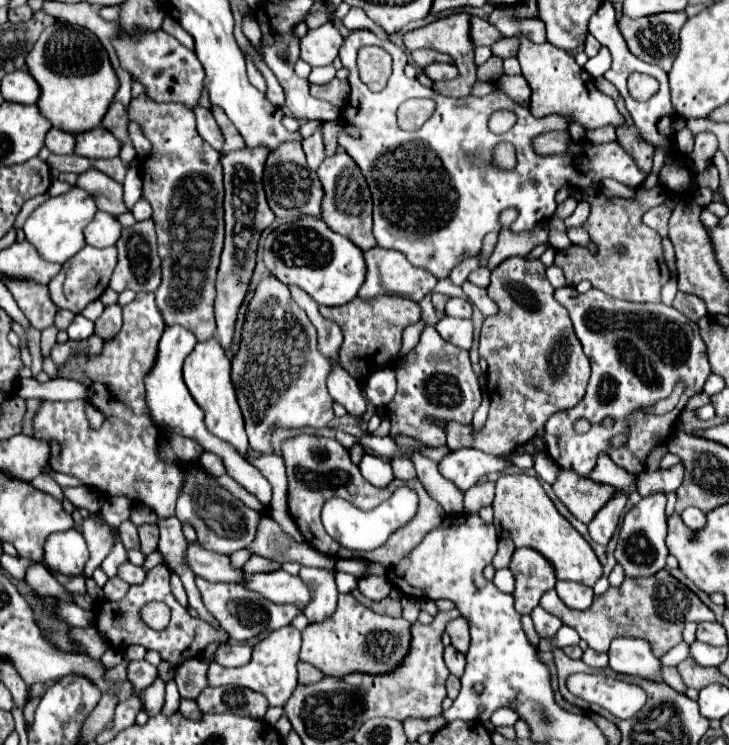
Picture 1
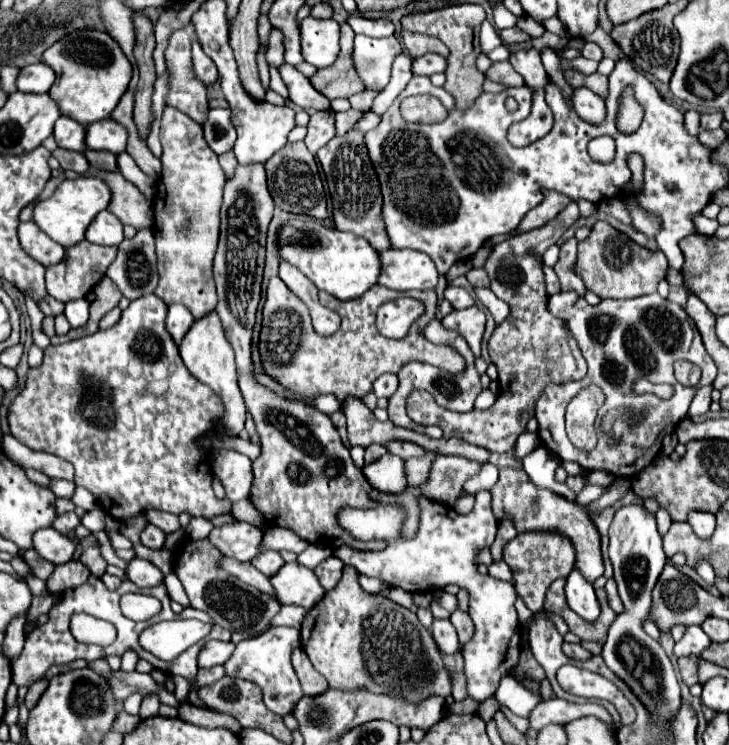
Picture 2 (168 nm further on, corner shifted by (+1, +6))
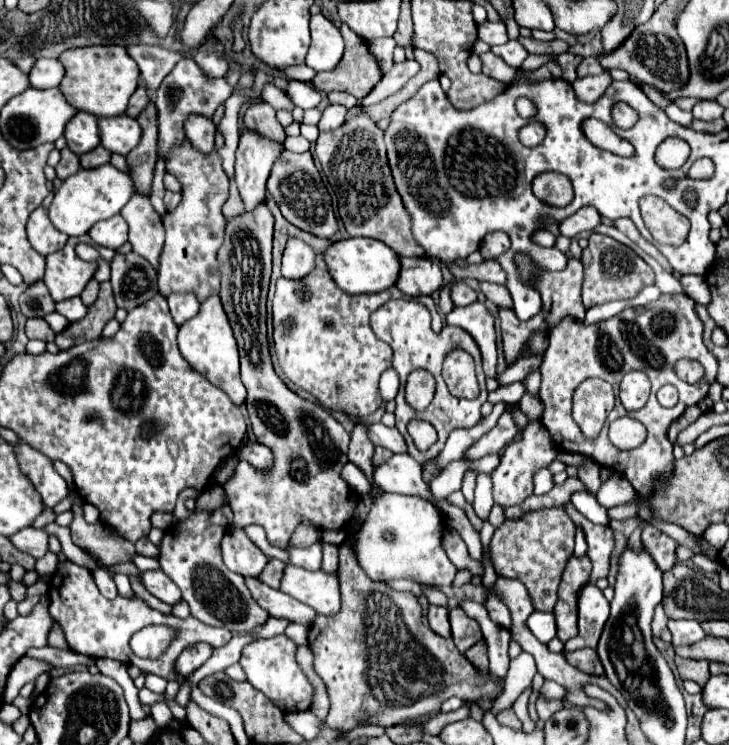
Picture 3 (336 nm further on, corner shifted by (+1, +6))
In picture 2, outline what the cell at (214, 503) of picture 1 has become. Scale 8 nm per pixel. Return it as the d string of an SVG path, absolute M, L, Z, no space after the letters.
M235 520L231 524L213 528L209 542L223 554L241 562L251 562L259 554L259 542L263 532L249 522Z

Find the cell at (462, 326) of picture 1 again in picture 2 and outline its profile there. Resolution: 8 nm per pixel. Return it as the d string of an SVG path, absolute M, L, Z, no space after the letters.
M471 306L467 310L453 310L443 318L443 326L447 330L459 332L467 340L473 354L479 356L481 336L485 330L485 314L477 306Z

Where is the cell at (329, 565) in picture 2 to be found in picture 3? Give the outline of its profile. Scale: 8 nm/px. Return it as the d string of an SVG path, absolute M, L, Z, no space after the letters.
M321 540L323 546L323 570L325 572L337 572L337 564L339 564L339 546L335 544L327 544Z

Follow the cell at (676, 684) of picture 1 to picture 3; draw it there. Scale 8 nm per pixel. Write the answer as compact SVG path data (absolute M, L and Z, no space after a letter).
M675 656L675 666L683 680L695 680L699 686L705 686L705 682L709 680L709 662L707 660L691 660L691 658Z

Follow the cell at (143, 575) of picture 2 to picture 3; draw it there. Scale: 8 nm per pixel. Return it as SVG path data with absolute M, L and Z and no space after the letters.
M161 570L143 572L143 584L155 598L159 598L165 604L173 606L173 604L181 602L181 590L171 580L167 580L167 576L163 576Z

